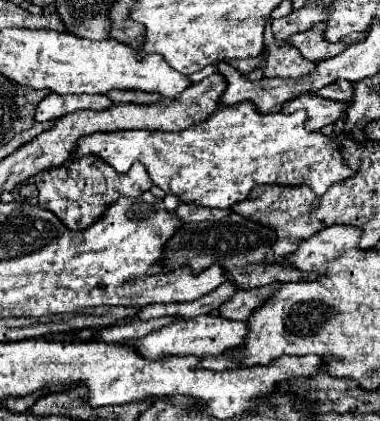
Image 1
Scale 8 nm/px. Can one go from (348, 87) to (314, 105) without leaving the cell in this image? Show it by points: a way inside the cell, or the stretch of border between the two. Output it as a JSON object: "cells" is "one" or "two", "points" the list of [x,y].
{"cells":"two","points":[[320,93],[322,98],[330,99],[331,101],[341,102],[343,105],[349,105]]}

